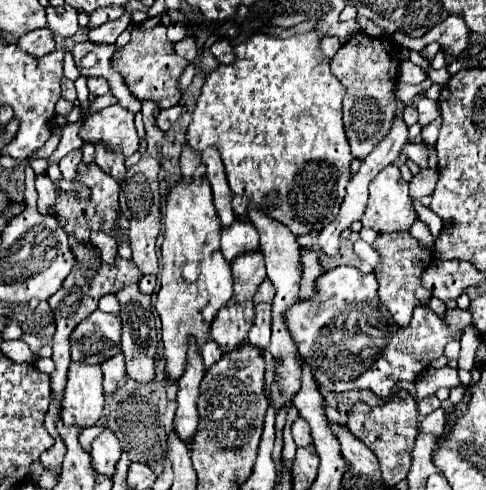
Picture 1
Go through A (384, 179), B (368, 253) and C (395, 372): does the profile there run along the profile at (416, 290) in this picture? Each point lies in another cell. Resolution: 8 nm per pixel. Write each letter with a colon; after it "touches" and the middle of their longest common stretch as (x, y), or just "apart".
A: touches (393, 231)
B: touches (377, 254)
C: touches (378, 298)

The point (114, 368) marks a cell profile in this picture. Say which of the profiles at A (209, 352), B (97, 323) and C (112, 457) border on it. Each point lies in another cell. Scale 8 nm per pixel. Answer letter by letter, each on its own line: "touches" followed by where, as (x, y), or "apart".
A: apart
B: touches (110, 357)
C: apart

